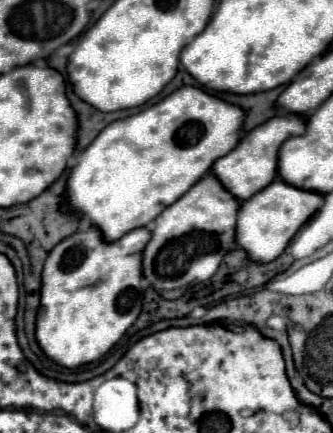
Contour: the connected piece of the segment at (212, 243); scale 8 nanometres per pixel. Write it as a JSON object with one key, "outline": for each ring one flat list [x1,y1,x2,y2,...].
{"outline":[[204,175,186,195,166,207,152,227,152,239,144,249,144,277,156,291,172,291,210,279,222,259,236,247,236,217,242,201,218,183,218,177]]}

